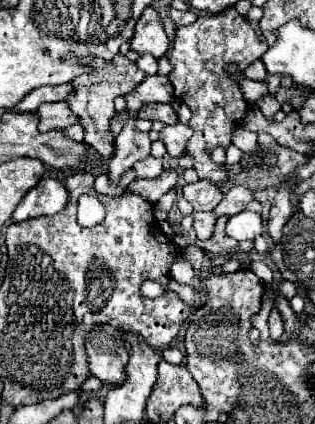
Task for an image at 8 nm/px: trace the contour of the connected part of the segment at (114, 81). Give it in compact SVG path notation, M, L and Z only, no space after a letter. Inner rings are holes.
M117 54L111 62L101 62L99 58L89 58L89 64L93 66L93 72L83 74L73 80L75 92L66 101L71 106L71 110L77 116L81 116L81 124L85 126L85 142L89 146L93 146L105 158L113 158L113 154L115 154L115 136L111 132L111 122L115 118L113 102L117 96L127 94L129 90L139 86L139 82L143 82L145 74L135 66L135 62L127 60L123 54Z

